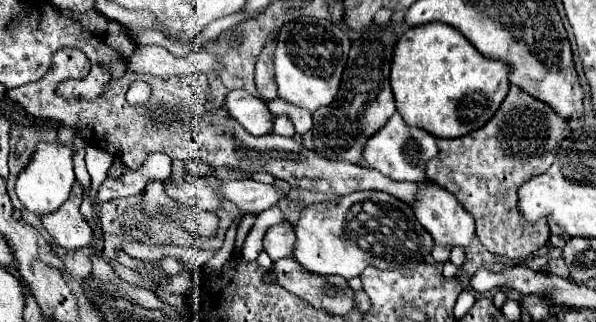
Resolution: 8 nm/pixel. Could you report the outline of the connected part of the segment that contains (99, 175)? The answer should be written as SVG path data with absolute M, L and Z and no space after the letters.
M86 147L86 167L88 167L88 173L92 177L92 183L90 183L90 203L92 205L96 205L98 187L106 179L106 171L110 169L112 161L114 161L114 155L112 153L108 153L104 149Z

